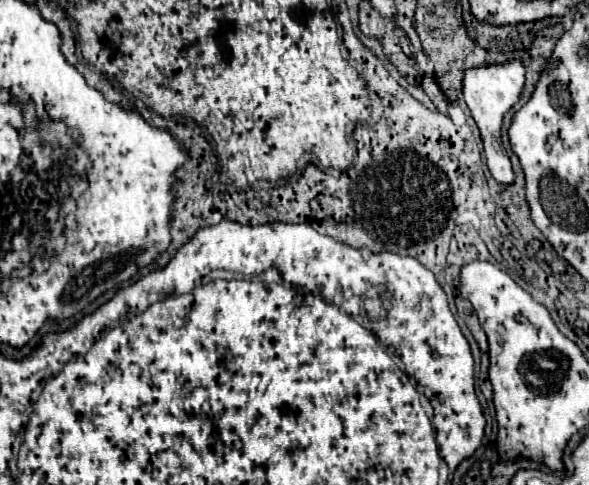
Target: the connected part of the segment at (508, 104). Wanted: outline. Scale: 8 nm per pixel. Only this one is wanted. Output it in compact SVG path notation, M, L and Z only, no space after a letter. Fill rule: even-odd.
M514 58L514 60L506 60L502 64L486 64L486 66L468 68L468 72L464 72L462 84L464 84L464 88L462 88L464 100L472 112L472 118L476 120L476 126L478 126L482 142L484 142L484 154L486 154L488 170L496 182L512 184L514 172L510 166L510 158L508 158L508 154L500 142L500 128L502 128L504 114L512 108L512 104L516 104L516 100L522 92L524 64L522 64L522 60Z

